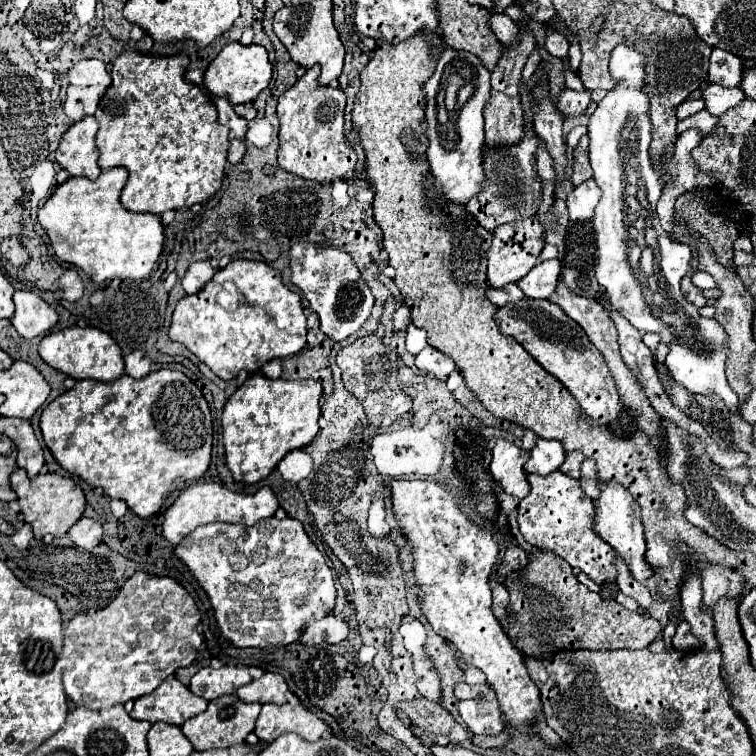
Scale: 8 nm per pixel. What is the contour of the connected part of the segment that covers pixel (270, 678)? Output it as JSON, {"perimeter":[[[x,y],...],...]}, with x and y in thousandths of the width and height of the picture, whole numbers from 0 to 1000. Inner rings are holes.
{"perimeter":[[[351,889],[345,897],[313,913],[313,921],[321,929],[343,929],[343,931],[351,931],[351,929],[377,931],[380,929],[377,918],[380,918],[380,902],[366,889]]]}

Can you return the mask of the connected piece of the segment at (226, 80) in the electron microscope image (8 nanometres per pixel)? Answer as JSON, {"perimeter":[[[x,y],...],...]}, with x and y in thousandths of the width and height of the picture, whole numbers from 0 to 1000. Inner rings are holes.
{"perimeter":[[[306,56],[276,85],[276,90],[271,95],[271,116],[282,127],[295,127],[311,140],[311,138],[321,138],[321,135],[335,135],[356,114],[358,101],[361,101],[361,87],[358,87],[356,71],[348,61],[340,61],[340,58],[321,61],[316,56]]]}

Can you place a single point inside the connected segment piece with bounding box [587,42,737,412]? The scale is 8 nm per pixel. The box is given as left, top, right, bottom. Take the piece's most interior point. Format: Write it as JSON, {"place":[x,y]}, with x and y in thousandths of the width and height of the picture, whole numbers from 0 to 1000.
{"place":[848,354]}

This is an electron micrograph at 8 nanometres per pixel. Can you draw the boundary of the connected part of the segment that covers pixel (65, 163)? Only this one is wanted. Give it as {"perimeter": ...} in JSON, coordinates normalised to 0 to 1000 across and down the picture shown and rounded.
{"perimeter":[[[115,153],[112,159],[99,161],[83,180],[73,209],[94,233],[112,233],[112,235],[128,235],[134,230],[134,222],[128,220],[128,193],[126,193],[126,177],[131,172],[131,164],[126,153]]]}

